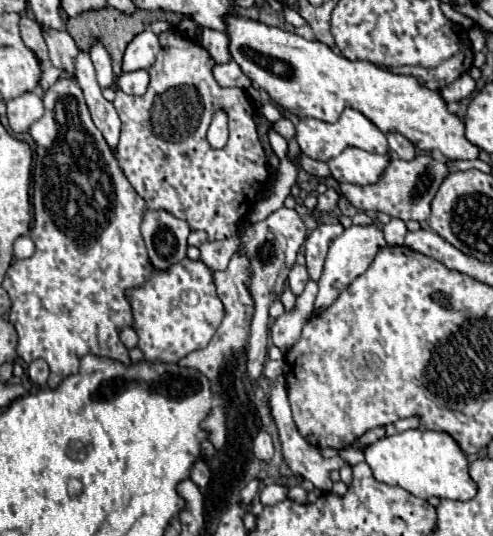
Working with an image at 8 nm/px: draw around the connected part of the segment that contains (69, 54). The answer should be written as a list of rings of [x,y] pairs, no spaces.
[[[42,27],[42,37],[50,49],[50,61],[54,67],[74,73],[74,51],[78,51],[74,39],[66,29]]]

